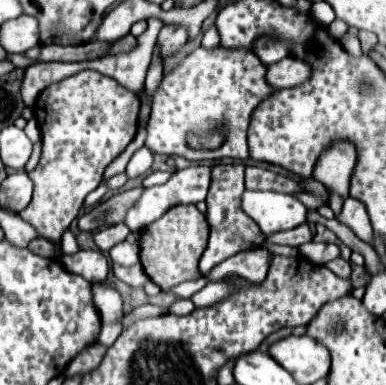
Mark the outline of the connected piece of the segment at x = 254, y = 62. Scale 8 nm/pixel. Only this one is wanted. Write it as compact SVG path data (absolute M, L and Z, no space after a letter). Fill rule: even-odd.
M196 47L190 55L186 55L170 73L164 73L154 97L152 97L152 115L148 121L148 135L146 135L146 147L154 153L160 155L178 155L190 161L202 161L202 159L224 159L224 157L232 157L232 159L248 159L250 157L250 149L248 149L248 141L246 141L246 131L250 125L250 117L254 113L254 109L268 99L270 95L274 95L278 89L272 87L266 81L266 65L260 63L260 59L256 59L256 55L244 47L238 49L228 49L228 47L214 47L214 49L206 49L206 47ZM218 125L226 125L228 127L228 139L220 149L214 151L192 151L186 145L186 135L190 131L194 133L206 133Z

